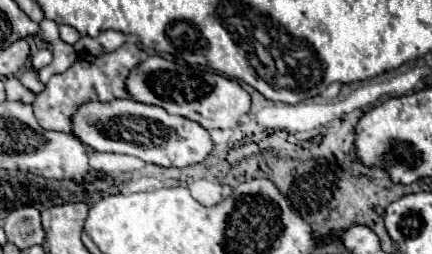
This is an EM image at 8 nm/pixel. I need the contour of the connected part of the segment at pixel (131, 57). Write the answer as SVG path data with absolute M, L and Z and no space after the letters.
M127 42L119 50L101 54L101 56L81 54L69 70L51 76L49 82L45 84L45 90L41 94L37 94L37 98L33 102L33 110L35 110L39 126L45 130L69 132L69 130L73 130L73 114L79 110L81 104L129 98L127 78L129 78L131 70L135 70L141 64L141 60L143 60L143 52L133 42Z

